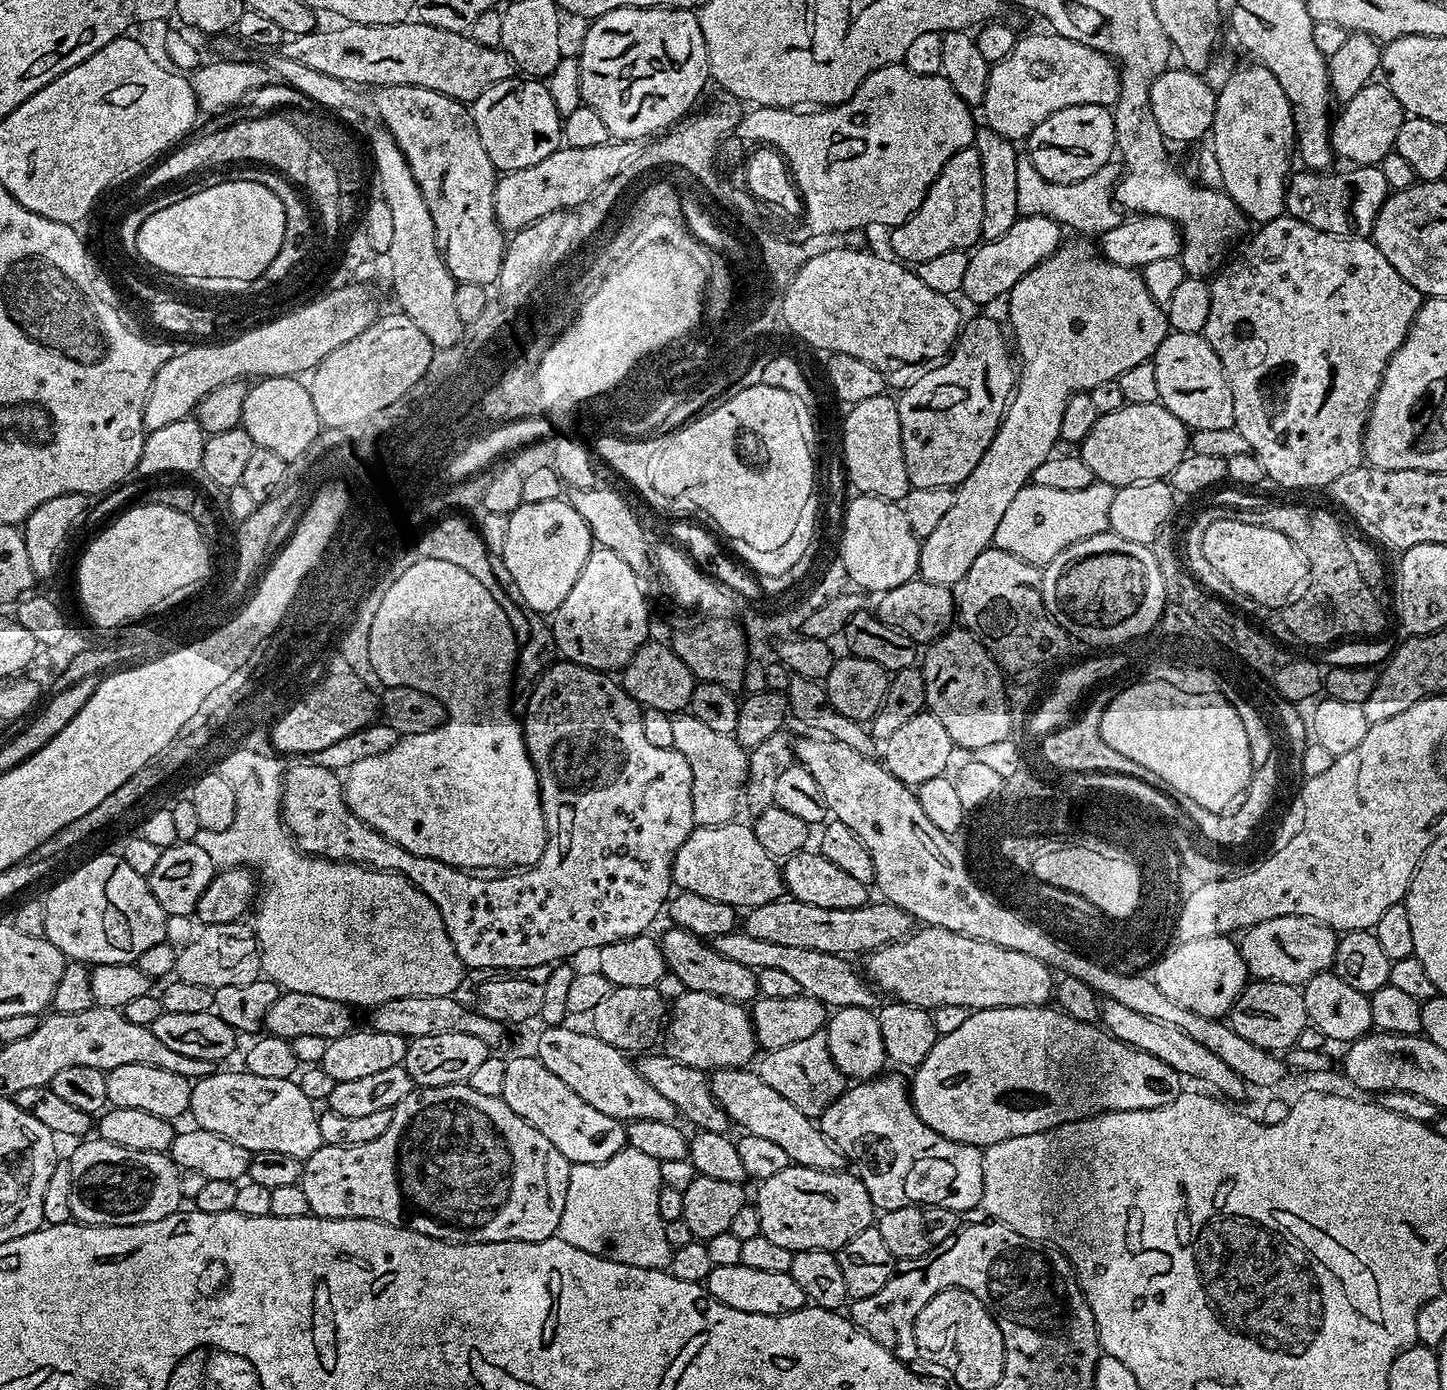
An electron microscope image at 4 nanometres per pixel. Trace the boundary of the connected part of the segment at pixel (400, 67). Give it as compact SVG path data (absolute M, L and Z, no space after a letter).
M344 22L339 26L341 28L332 28L329 32L317 30L310 34L285 39L278 49L279 55L294 58L294 62L302 62L302 66L310 66L310 70L330 74L330 78L343 80L349 86L357 86L356 84L376 84L375 86L417 84L423 88L438 90L438 94L446 94L461 102L474 102L492 84L511 80L514 76L513 62L503 50L482 46L478 42L474 42L471 35L462 32L442 30L419 22L403 24Z

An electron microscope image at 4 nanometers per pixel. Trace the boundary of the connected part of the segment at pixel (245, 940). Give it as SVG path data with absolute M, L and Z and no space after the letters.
M235 921L205 925L198 936L177 953L175 977L213 990L222 986L246 985L261 977L260 948L255 931L244 922Z

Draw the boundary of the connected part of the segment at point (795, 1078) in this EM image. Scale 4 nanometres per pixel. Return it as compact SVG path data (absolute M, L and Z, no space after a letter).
M827 1031L810 1034L810 1038L794 1042L790 1046L782 1046L782 1050L764 1052L759 1060L758 1071L762 1082L766 1082L766 1086L774 1086L774 1090L778 1090L778 1094L782 1094L786 1102L798 1106L802 1114L813 1118L819 1118L846 1087L844 1072L838 1070L830 1054Z

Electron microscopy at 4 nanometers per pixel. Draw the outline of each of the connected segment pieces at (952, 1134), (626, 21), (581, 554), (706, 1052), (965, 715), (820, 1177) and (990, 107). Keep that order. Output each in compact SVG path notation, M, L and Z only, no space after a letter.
M1010 1006L1009 1008L981 1008L973 1011L951 1034L939 1037L936 1044L926 1054L926 1058L915 1069L913 1080L910 1080L910 1095L912 1105L916 1108L918 1118L930 1126L938 1134L950 1138L954 1142L972 1144L975 1148L986 1149L991 1144L1002 1142L1006 1138L1018 1138L1026 1134L1038 1134L1051 1128L1057 1128L1063 1124L1069 1124L1075 1120L1085 1120L1088 1116L1101 1112L1125 1112L1126 1110L1142 1110L1143 1112L1154 1112L1158 1106L1172 1104L1174 1098L1182 1095L1182 1078L1173 1068L1166 1066L1154 1054L1146 1054L1142 1050L1115 1040L1103 1027L1096 1024L1087 1024L1073 1016L1067 1016L1056 1006Z
M619 8L610 10L606 14L595 17L591 21L588 33L584 36L584 45L578 51L580 62L580 99L587 107L593 108L606 122L609 135L616 140L641 141L642 138L654 136L662 131L671 129L677 122L683 121L689 115L688 107L700 96L700 91L704 88L704 83L709 83L710 73L708 70L708 51L706 42L702 38L702 26L700 17L695 11L687 8Z
M564 498L522 503L506 517L505 524L504 545L498 556L510 570L512 583L519 587L523 607L529 613L555 614L574 582L578 582L578 574L582 574L582 566L586 566L586 558L594 547L582 514Z
M685 990L682 998L671 1005L670 1019L666 1024L666 1040L667 1036L667 1056L701 1070L743 1068L749 1063L748 1059L752 1055L755 1057L758 1052L749 1009L714 994Z
M956 626L939 636L931 644L927 645L923 653L922 671L926 682L926 698L924 703L927 711L934 713L938 722L946 726L946 734L950 734L953 745L957 749L968 748L975 750L982 746L993 745L994 742L1002 742L1013 735L1012 727L1014 721L1012 712L1008 708L1008 697L1006 695L1006 680L1003 680L1002 669L993 660L991 654L986 651L984 644L971 632L963 627Z
M789 1163L786 1170L759 1181L757 1188L760 1189L756 1192L754 1203L758 1210L760 1235L770 1238L770 1242L776 1243L777 1246L786 1246L786 1250L793 1254L806 1250L838 1250L846 1242L850 1242L854 1234L862 1234L862 1230L873 1227L874 1224L874 1209L868 1193L868 1184L848 1170L827 1172Z
M1040 32L1037 36L1021 35L1014 50L1010 50L1010 54L1006 54L1006 58L1002 58L997 64L991 65L989 70L982 103L983 123L1013 142L1027 141L1029 134L1039 124L1046 122L1050 114L1058 114L1058 110L1066 110L1066 106L1112 106L1120 93L1120 69L1112 57L1090 46L1082 46L1082 42L1074 42L1070 38L1045 32Z

